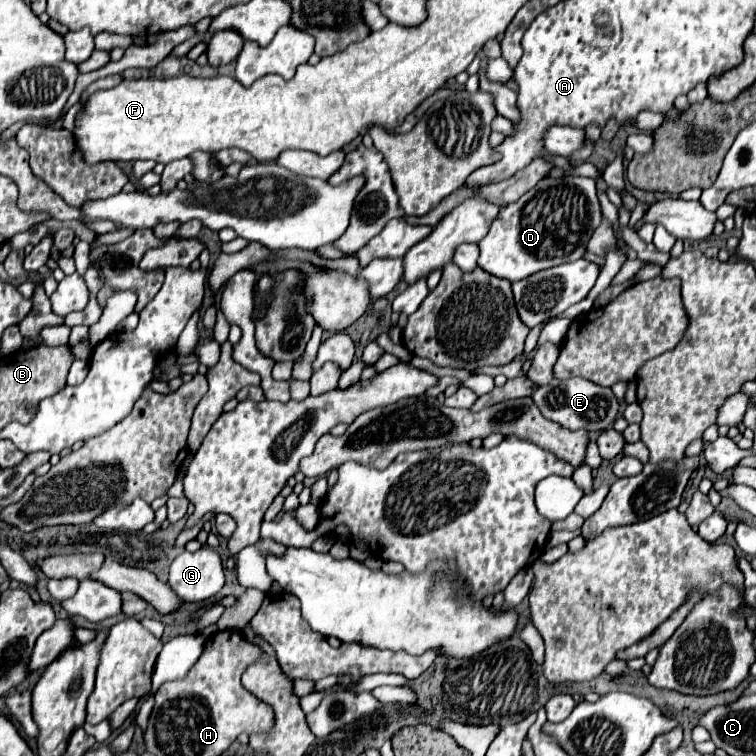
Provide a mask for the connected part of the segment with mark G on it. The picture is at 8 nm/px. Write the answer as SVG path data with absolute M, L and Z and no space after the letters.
M203 546L197 552L181 552L169 570L169 586L185 602L203 602L225 584L223 564L217 550Z

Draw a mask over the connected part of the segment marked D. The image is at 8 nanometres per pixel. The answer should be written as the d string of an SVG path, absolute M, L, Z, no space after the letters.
M549 176L517 202L507 204L501 210L501 216L491 224L489 234L477 244L481 250L477 266L497 278L517 282L539 270L579 260L601 220L603 216L593 178Z

